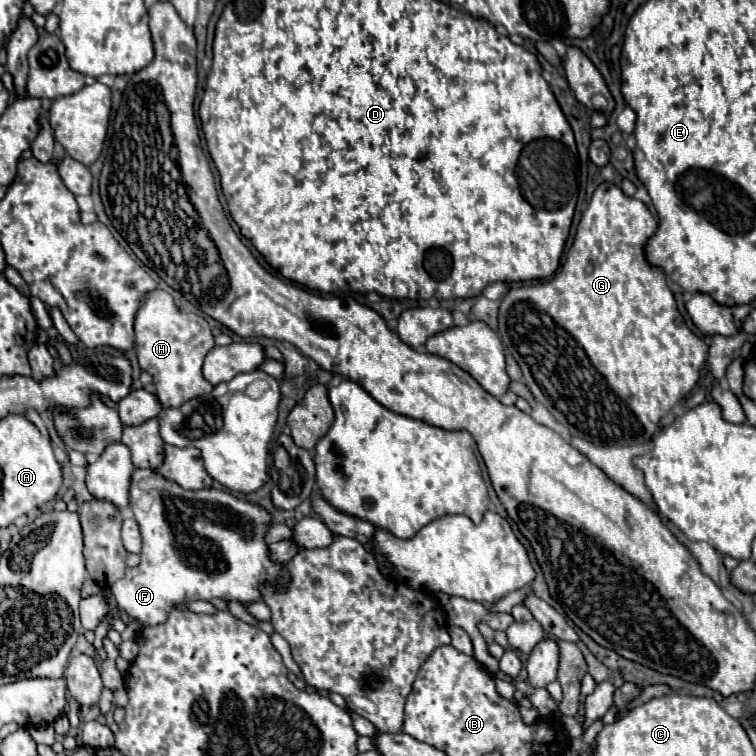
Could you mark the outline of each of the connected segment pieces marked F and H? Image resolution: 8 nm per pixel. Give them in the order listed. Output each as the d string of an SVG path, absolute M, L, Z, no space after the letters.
M137 469L131 483L131 509L143 535L141 563L127 569L125 577L113 583L111 591L129 619L139 621L143 627L165 623L173 607L195 599L237 601L247 607L249 603L263 601L263 587L275 587L279 593L287 589L289 577L285 575L283 565L271 559L269 545L265 543L265 535L271 527L271 513L265 507L219 489L187 491L153 469Z
M161 289L149 293L145 305L141 305L135 315L135 351L137 351L139 367L141 367L141 371L145 371L153 377L155 393L159 387L159 401L163 407L179 407L181 403L185 403L197 395L205 395L213 389L213 385L203 377L203 371L201 371L205 355L213 347L215 347L215 339L213 339L209 323L201 315L179 311L173 297Z

